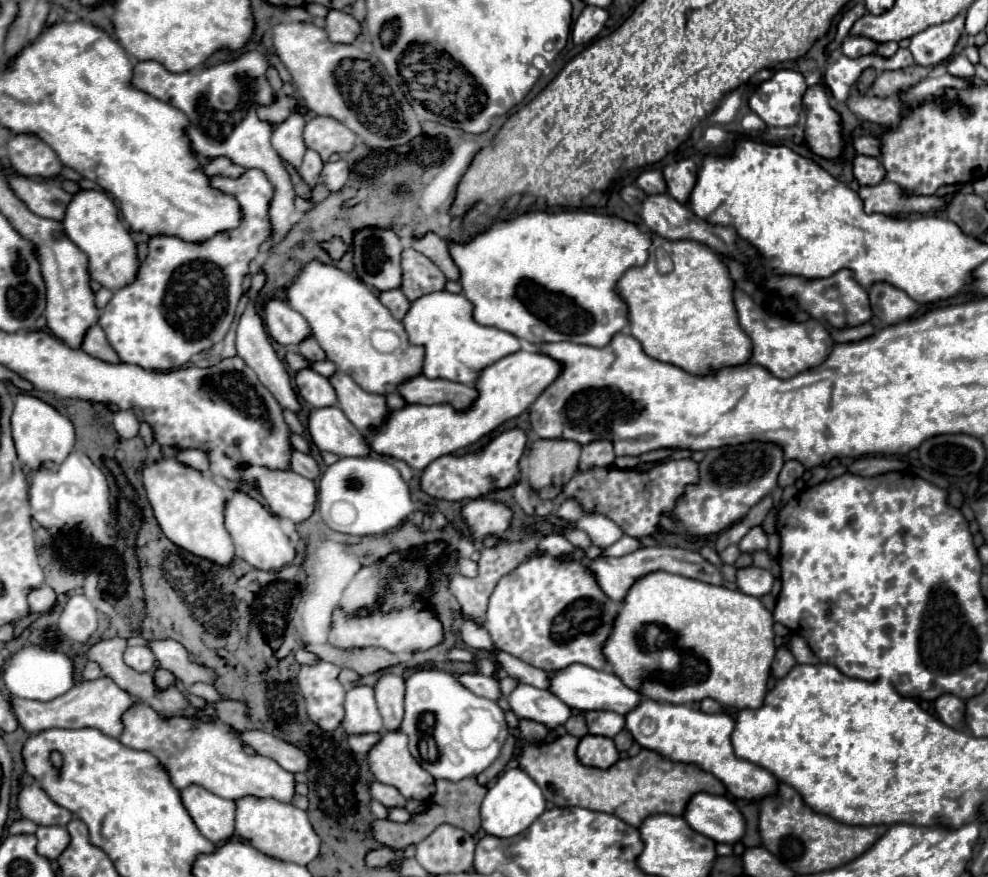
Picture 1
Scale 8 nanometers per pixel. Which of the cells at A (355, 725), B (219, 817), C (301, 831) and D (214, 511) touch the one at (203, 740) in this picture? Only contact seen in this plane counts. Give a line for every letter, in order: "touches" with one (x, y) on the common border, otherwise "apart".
A: apart
B: touches (208, 790)
C: touches (263, 798)
D: apart

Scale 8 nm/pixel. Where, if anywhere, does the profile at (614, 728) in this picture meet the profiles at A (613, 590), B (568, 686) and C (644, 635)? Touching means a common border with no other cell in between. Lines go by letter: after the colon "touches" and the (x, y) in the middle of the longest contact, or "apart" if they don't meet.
A: apart
B: touches (606, 710)
C: apart

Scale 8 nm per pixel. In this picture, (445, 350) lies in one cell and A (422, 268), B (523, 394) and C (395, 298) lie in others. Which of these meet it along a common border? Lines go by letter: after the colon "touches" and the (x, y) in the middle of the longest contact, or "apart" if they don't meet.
A: touches (427, 294)
B: touches (495, 362)
C: touches (407, 311)

